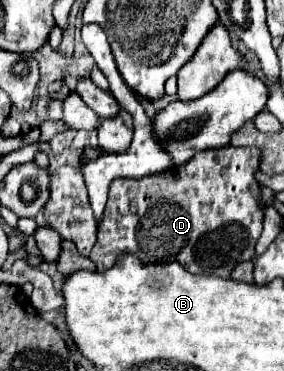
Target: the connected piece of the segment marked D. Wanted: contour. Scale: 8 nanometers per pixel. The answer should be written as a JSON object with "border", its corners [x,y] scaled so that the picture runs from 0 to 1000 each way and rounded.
{"border":[[[782,394],[683,415],[648,447],[613,447],[585,464],[507,474],[493,485],[408,480],[387,496],[366,588],[345,615],[345,647],[317,679],[317,701],[345,733],[373,733],[437,685],[514,695],[514,706],[634,706],[676,739],[754,739],[810,749],[831,712],[901,695],[901,652],[923,625],[930,566],[915,555],[915,496],[901,464],[915,458],[923,410],[894,394]]]}

